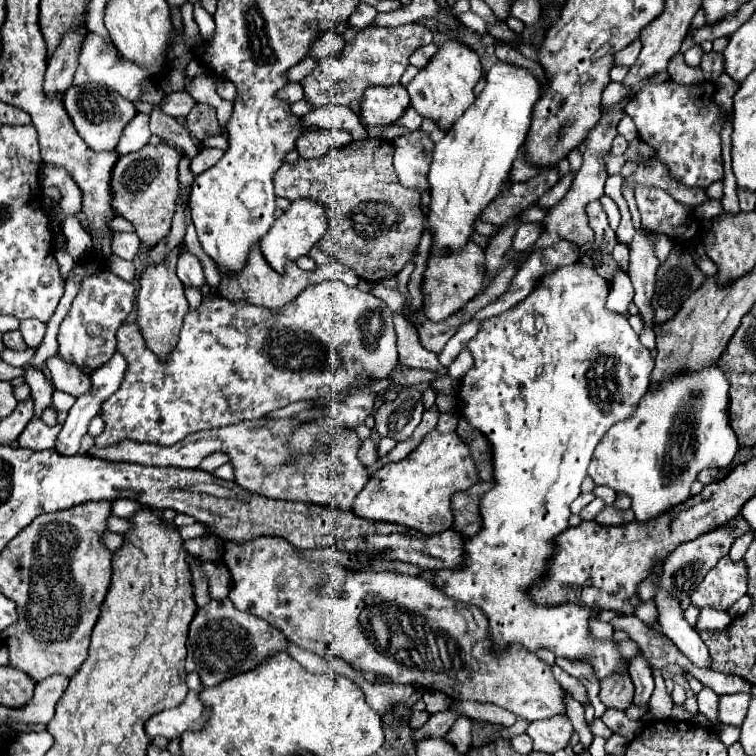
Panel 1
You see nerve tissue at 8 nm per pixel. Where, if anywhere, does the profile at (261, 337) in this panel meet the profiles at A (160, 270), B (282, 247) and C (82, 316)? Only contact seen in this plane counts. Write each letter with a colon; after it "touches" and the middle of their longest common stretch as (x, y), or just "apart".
A: touches (151, 350)
B: apart
C: touches (115, 335)

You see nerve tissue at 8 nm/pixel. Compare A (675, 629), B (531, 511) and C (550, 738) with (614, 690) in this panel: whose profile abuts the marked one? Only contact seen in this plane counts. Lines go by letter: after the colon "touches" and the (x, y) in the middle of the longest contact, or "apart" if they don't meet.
A: apart
B: touches (612, 676)
C: apart

